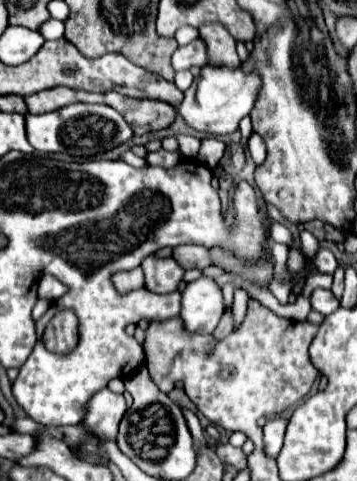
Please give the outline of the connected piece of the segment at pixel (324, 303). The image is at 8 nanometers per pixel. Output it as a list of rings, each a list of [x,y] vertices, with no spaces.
[[[316,289],[310,299],[312,299],[312,309],[318,309],[324,315],[330,315],[340,307],[340,303],[332,295],[332,291],[326,291],[326,289]]]

